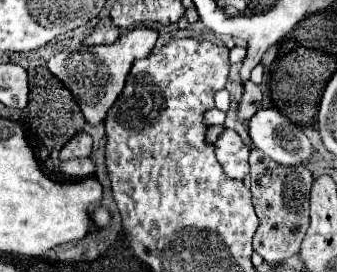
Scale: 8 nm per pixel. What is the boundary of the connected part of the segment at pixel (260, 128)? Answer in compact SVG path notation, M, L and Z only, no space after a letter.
M261 109L249 121L249 137L257 149L279 165L307 165L311 141L277 109Z

